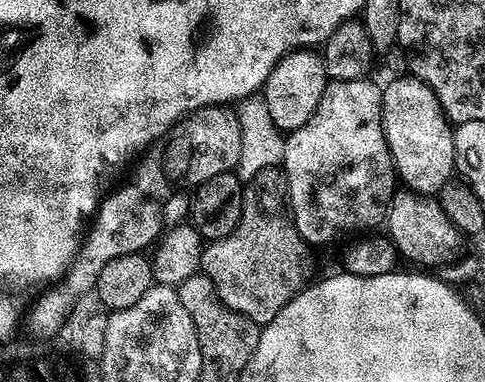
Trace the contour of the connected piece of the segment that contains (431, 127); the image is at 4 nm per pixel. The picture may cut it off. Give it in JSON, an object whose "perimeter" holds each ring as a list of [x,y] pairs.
{"perimeter":[[[405,77],[394,78],[387,86],[381,87],[382,131],[386,137],[386,143],[390,149],[390,155],[401,185],[407,190],[413,190],[415,194],[434,196],[456,174],[454,168],[454,126],[442,110],[440,100],[436,100],[432,88],[428,88],[428,84],[424,84],[419,78]]]}

